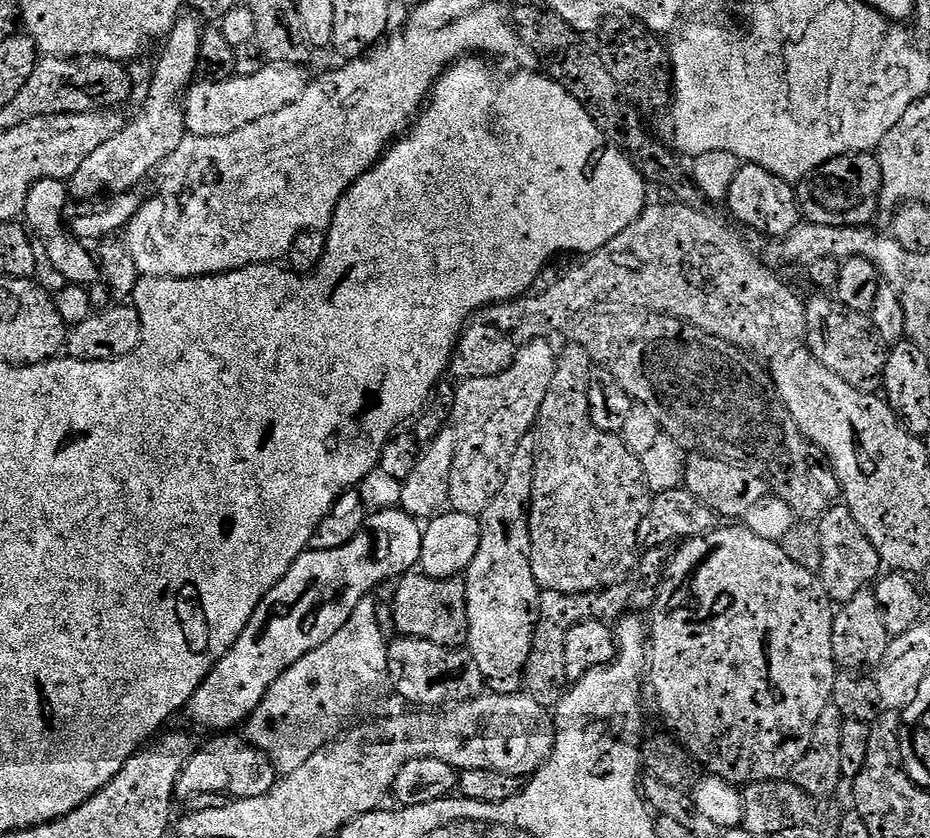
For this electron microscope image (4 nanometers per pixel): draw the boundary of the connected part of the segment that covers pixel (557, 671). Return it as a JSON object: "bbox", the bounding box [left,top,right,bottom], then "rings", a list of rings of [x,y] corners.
{"bbox":[523,591,578,709],"rings":[[[545,591],[539,597],[539,609],[536,618],[535,636],[528,664],[524,667],[523,691],[534,702],[551,709],[560,703],[560,697],[566,691],[566,666],[564,665],[564,639],[568,631],[578,623],[575,595]]]}

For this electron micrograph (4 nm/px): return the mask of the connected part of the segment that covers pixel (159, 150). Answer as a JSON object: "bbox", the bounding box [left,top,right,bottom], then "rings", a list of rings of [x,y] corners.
{"bbox":[70,14,202,199],"rings":[[[184,14],[177,17],[177,20],[171,30],[168,32],[163,41],[163,48],[156,62],[146,98],[139,108],[138,112],[125,123],[120,132],[110,139],[107,139],[97,150],[85,158],[79,164],[78,170],[72,176],[70,181],[71,195],[76,199],[90,198],[96,196],[99,192],[110,192],[106,194],[117,194],[120,192],[130,192],[138,182],[142,181],[150,171],[152,173],[164,160],[170,156],[181,145],[187,135],[187,128],[184,124],[184,110],[181,94],[187,89],[189,84],[193,83],[194,77],[197,75],[196,68],[200,66],[200,48],[202,33],[193,15]]]}

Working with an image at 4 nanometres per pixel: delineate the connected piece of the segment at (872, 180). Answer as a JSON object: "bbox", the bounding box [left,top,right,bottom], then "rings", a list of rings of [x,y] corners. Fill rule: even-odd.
{"bbox":[795,152,882,226],"rings":[[[851,152],[835,156],[830,162],[818,166],[809,176],[803,176],[795,185],[796,201],[800,203],[800,215],[809,224],[818,226],[868,226],[872,215],[881,207],[880,187],[882,174],[879,159],[872,152]]]}

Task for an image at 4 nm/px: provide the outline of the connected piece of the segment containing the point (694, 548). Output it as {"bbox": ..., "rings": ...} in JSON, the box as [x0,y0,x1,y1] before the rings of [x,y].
{"bbox":[650,526,838,786],"rings":[[[717,526],[705,536],[694,536],[683,541],[676,550],[673,556],[671,553],[658,581],[660,589],[656,592],[656,605],[652,608],[652,624],[650,620],[650,680],[652,676],[652,692],[664,715],[664,724],[668,727],[665,729],[680,741],[699,767],[701,764],[711,775],[721,776],[731,784],[747,786],[757,784],[759,780],[791,777],[796,760],[803,756],[812,743],[812,731],[816,728],[818,718],[822,718],[822,710],[826,710],[832,699],[832,687],[838,675],[832,645],[834,601],[828,597],[828,591],[824,589],[819,575],[798,566],[798,562],[786,554],[783,543],[758,538],[754,530],[743,526]]]}

